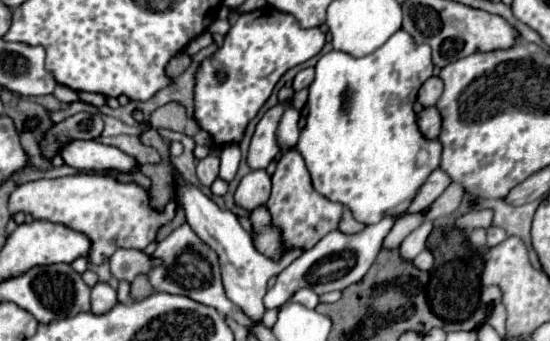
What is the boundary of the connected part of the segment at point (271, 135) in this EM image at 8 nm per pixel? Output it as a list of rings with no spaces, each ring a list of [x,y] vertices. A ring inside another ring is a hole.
[[[276,105],[266,115],[260,119],[256,125],[254,137],[250,141],[250,151],[248,151],[248,165],[252,169],[266,169],[270,161],[274,161],[280,153],[278,141],[276,141],[276,127],[278,121],[284,113],[286,105]]]

